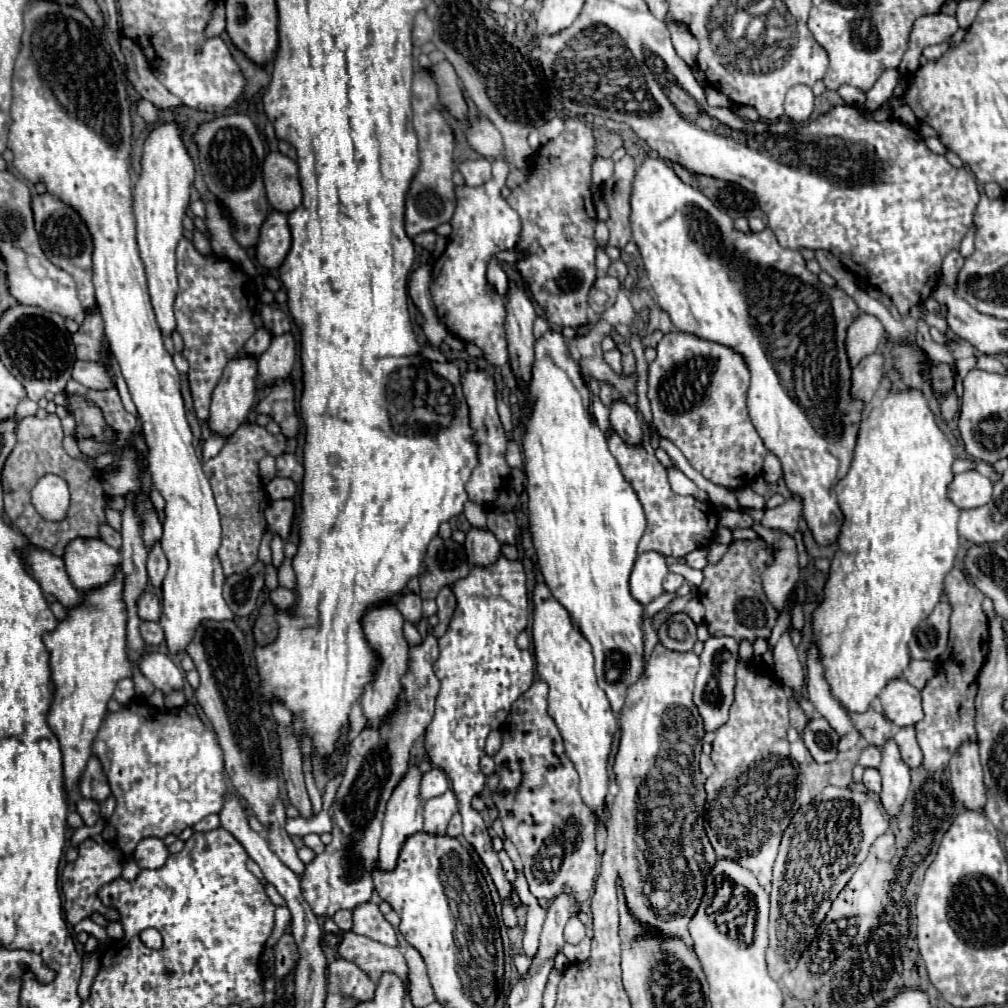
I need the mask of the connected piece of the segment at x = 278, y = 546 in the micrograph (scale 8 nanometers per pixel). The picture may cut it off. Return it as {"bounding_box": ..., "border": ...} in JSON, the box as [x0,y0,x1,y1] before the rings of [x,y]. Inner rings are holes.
{"bounding_box":[271,535,285,567],"border":[[[275,535],[275,537],[273,537],[273,541],[271,541],[271,553],[273,553],[273,567],[281,567],[281,563],[283,563],[283,547],[285,547],[283,539],[281,539],[279,535]]]}

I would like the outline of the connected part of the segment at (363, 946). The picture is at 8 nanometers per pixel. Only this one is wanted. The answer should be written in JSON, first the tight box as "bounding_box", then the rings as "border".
{"bounding_box":[337,931,407,983],"border":[[[349,931],[349,933],[343,933],[337,953],[339,957],[361,967],[375,983],[379,975],[385,971],[393,971],[399,977],[407,979],[407,963],[397,947],[383,945],[379,941],[371,941],[369,937]]]}

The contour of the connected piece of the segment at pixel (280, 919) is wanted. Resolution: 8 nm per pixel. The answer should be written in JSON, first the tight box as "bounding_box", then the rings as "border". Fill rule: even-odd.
{"bounding_box":[267,907,291,949],"border":[[[277,907],[275,909],[275,929],[273,929],[271,937],[267,939],[267,947],[273,949],[277,945],[279,937],[285,933],[285,927],[289,925],[289,917],[291,917],[291,913],[289,913],[287,907]]]}

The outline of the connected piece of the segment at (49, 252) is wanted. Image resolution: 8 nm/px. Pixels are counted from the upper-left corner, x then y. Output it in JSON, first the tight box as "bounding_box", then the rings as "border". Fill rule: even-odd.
{"bounding_box":[31,193,95,307],"border":[[[43,193],[43,195],[35,195],[31,199],[31,207],[33,207],[33,215],[35,215],[35,229],[39,233],[41,239],[41,247],[45,251],[45,255],[49,257],[49,261],[61,269],[65,269],[67,273],[71,273],[77,281],[77,291],[79,291],[79,299],[83,301],[83,307],[95,307],[95,289],[93,289],[93,237],[85,225],[85,221],[81,219],[81,215],[69,207],[67,203],[63,203],[61,199],[57,199],[51,193]]]}

